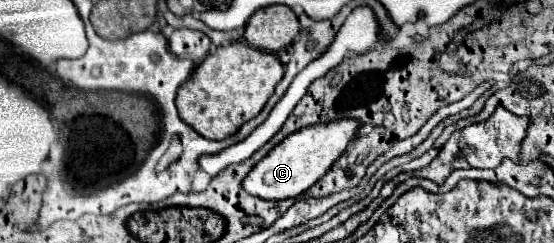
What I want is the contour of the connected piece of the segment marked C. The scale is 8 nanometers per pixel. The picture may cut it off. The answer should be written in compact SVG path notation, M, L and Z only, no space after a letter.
M340 119L328 125L310 125L292 133L288 139L278 143L242 181L242 189L254 197L276 201L298 197L308 187L312 187L330 167L332 163L344 153L346 145L354 139L358 129L358 121Z

